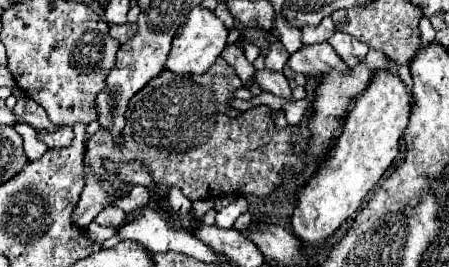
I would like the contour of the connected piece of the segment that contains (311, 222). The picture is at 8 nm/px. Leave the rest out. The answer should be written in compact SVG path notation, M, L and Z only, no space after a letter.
M374 69L370 85L356 97L336 149L308 185L300 191L292 215L292 231L310 245L322 245L376 187L384 171L392 165L400 151L400 137L410 117L410 93L400 75L390 69Z

